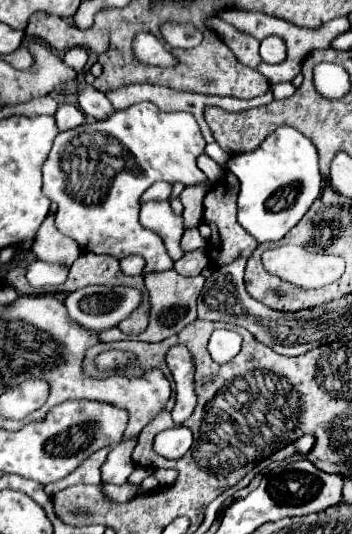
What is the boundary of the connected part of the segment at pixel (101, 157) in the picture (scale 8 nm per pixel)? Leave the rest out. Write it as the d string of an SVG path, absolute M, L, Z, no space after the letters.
M136 103L134 107L114 111L108 119L96 123L84 123L76 129L68 129L56 135L52 151L42 165L42 191L50 201L58 205L56 227L66 237L74 239L84 251L96 255L112 255L118 261L130 255L138 255L146 261L142 275L160 273L174 267L174 261L168 257L166 247L158 235L144 229L138 223L140 197L156 181L180 181L186 187L206 181L206 175L198 169L196 159L204 153L206 141L200 133L196 119L186 111L166 113L160 111L154 103Z

